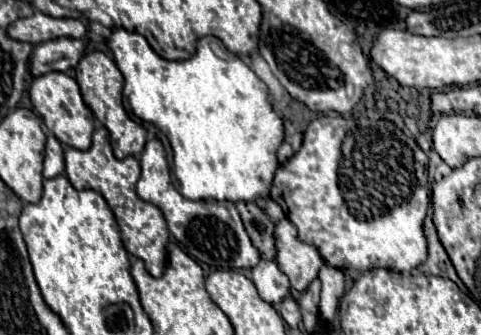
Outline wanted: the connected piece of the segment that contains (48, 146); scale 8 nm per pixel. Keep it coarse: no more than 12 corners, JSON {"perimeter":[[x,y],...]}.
{"perimeter":[[49,129],[45,143],[43,177],[65,173],[61,143]]}

